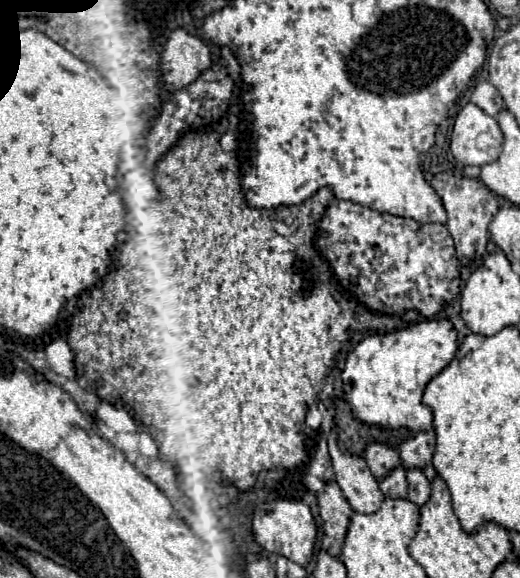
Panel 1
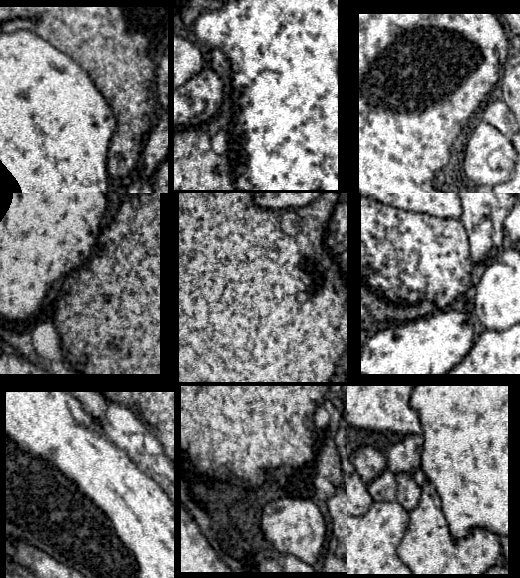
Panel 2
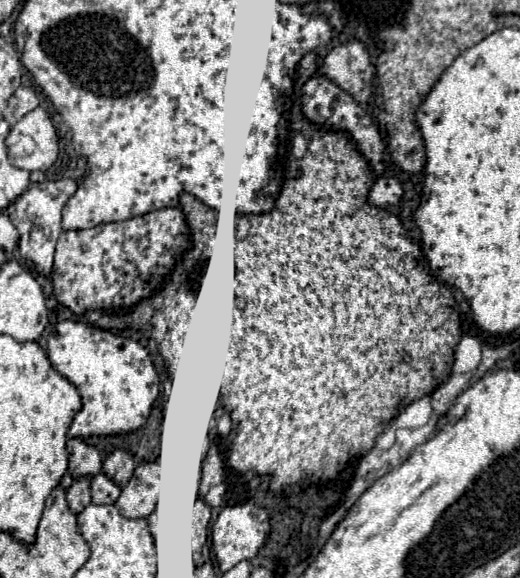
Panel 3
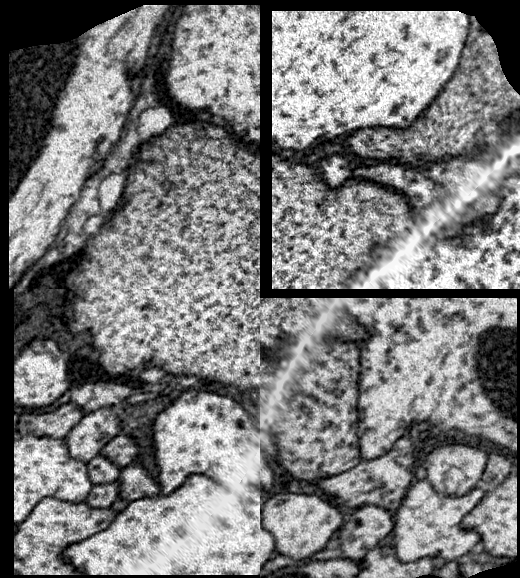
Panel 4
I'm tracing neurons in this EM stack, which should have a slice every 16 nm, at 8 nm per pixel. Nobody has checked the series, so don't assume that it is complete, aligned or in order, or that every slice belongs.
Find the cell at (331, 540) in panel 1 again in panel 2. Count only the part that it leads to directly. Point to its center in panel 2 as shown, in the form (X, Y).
(346, 518)

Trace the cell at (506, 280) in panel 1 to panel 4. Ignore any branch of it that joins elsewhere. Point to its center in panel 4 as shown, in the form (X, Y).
(301, 525)

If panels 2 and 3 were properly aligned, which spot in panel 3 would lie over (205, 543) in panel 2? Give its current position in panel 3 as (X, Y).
(324, 549)

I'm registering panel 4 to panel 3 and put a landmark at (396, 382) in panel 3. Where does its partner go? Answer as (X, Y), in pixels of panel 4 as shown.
(146, 202)

